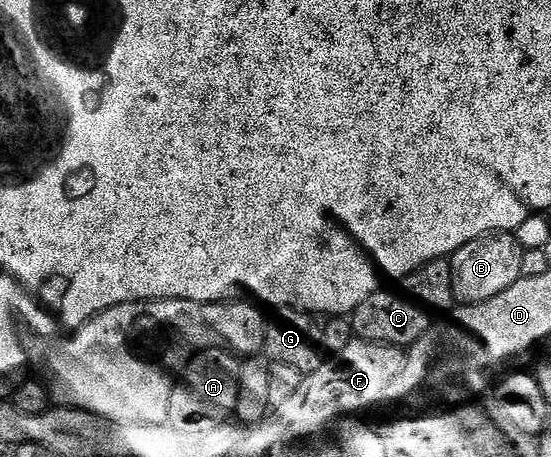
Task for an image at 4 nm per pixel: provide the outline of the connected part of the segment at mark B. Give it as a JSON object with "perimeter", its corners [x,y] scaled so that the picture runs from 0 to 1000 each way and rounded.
{"perimeter":[[[931,508],[882,510],[875,519],[857,523],[857,532],[842,532],[835,549],[828,549],[815,565],[820,593],[820,628],[826,652],[837,665],[878,663],[878,654],[895,654],[907,646],[907,637],[922,637],[929,619],[936,619],[949,604],[944,593],[949,543],[940,532]]]}

